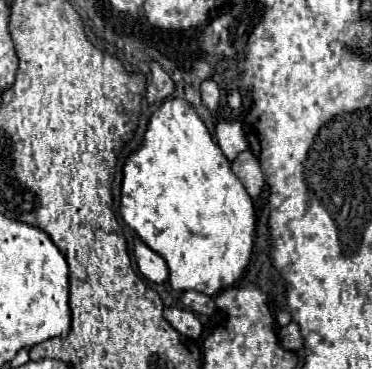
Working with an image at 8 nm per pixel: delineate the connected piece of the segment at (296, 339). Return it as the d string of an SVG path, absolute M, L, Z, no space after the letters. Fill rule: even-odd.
M291 322L289 326L279 330L279 342L285 350L293 350L293 352L301 350L305 346L305 340L303 340L303 336L299 332L299 326L295 322Z

